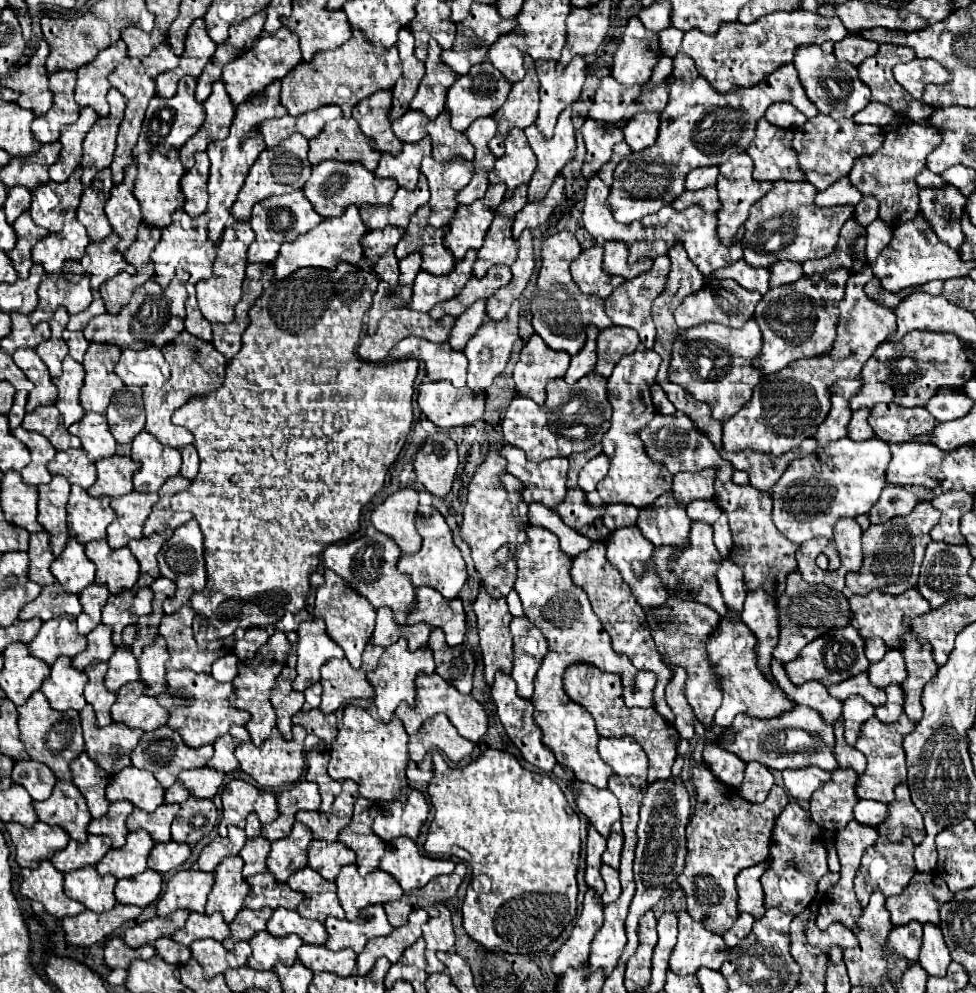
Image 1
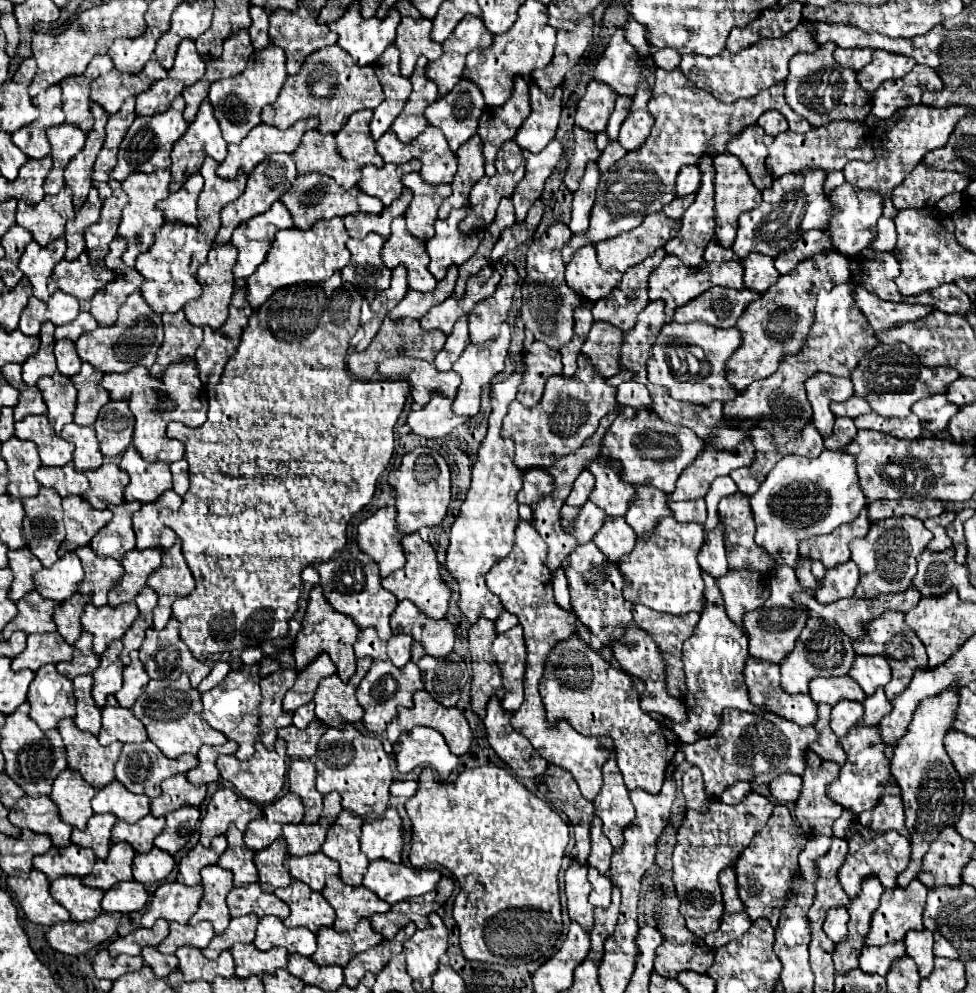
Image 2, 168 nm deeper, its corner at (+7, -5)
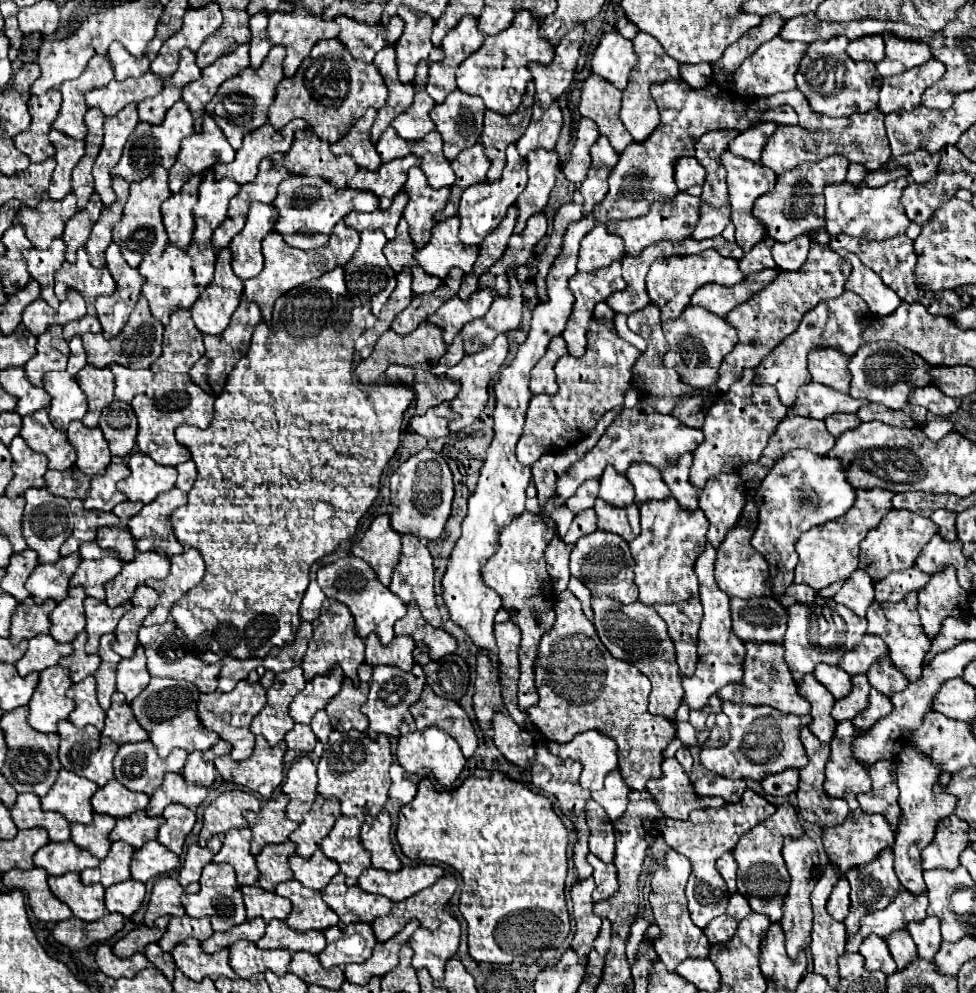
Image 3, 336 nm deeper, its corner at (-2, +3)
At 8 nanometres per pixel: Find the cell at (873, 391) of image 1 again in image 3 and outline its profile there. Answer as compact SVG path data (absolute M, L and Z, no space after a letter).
M815 382L807 384L805 388L799 388L797 394L797 402L793 404L795 414L817 420L823 420L835 412L857 412L863 404L867 404L865 400L851 398L849 394L835 392L833 388Z

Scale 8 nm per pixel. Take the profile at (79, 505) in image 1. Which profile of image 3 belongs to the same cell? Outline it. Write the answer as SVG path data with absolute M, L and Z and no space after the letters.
M71 500L71 510L75 514L75 528L73 528L73 534L67 538L67 542L61 546L61 556L77 552L81 542L95 540L97 528L119 524L119 518L113 512L85 510L83 500Z

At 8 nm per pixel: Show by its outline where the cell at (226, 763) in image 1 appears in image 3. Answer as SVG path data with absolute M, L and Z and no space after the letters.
M209 748L207 752L191 752L189 760L183 768L183 778L189 784L203 784L203 786L211 786L215 782L215 752Z

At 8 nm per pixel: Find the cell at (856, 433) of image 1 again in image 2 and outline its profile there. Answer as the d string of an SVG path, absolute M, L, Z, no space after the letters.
M836 418L832 436L824 438L824 446L828 450L842 450L856 436L856 430L858 428L854 426L854 420L850 420L850 418Z

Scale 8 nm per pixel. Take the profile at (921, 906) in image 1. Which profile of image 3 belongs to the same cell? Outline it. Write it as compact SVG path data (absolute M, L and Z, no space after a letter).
M899 888L899 894L885 910L869 912L867 916L863 916L859 932L847 938L847 952L857 950L861 940L867 938L869 934L887 938L893 932L905 930L909 922L923 922L923 918L927 918L925 910L927 910L927 892L911 896L911 892L907 892L905 888Z

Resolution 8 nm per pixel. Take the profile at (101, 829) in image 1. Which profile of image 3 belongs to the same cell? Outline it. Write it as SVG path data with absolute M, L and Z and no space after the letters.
M95 814L89 826L85 824L71 824L71 840L79 844L83 850L89 850L93 856L103 860L111 848L109 832L115 828L117 818Z

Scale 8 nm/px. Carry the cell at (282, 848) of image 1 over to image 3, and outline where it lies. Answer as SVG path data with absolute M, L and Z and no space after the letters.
M291 840L285 844L267 844L257 856L257 868L261 872L259 876L259 886L265 888L267 892L275 892L275 886L279 882L291 880L291 868L289 868L288 858L296 851L296 844Z

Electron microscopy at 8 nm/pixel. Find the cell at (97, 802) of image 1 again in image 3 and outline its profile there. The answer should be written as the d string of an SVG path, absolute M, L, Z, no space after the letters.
M61 770L57 782L43 798L43 810L53 810L67 816L69 822L91 824L93 808L91 796L97 792L97 784L93 780L81 778L75 772Z

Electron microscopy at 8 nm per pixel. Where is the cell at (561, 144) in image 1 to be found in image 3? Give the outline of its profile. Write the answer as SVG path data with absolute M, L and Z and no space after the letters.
M541 148L541 150L531 150L527 162L529 162L529 182L527 188L521 192L521 196L517 198L519 218L515 232L523 232L527 218L533 216L535 212L545 210L549 192L553 190L555 184L555 170L559 164L559 156L555 150L545 152Z

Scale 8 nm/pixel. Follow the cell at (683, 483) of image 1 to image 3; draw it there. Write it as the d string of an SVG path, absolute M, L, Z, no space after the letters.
M745 372L745 376L735 382L717 404L713 404L705 416L703 432L705 440L693 452L693 466L691 466L691 484L695 488L703 488L711 476L721 472L737 472L747 462L757 462L761 458L763 448L779 420L787 414L787 408L779 402L775 388L771 386L755 386L751 382L753 372Z

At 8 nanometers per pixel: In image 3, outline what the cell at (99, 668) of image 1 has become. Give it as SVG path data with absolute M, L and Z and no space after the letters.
M87 676L83 682L73 684L73 700L77 708L69 714L69 722L73 722L77 728L83 728L87 724L93 724L97 730L103 728L105 722L105 710L97 704L97 692L95 692L95 678Z

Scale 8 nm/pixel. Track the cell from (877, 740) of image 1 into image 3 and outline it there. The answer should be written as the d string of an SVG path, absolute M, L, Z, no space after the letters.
M851 720L837 724L837 732L831 742L831 760L825 768L825 792L833 798L847 800L849 810L857 808L857 794L871 790L867 766L859 764L851 752L855 736L863 736L863 730L855 728Z

